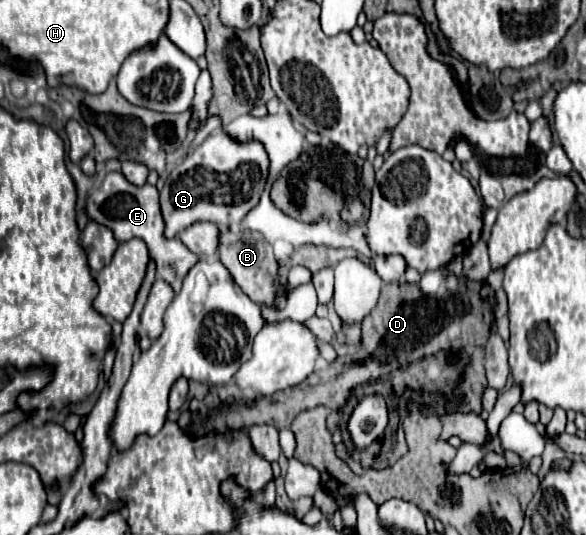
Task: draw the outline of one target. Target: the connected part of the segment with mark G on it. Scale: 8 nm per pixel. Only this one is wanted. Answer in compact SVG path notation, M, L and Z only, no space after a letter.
M221 129L213 131L193 153L189 153L173 169L169 181L165 183L161 191L161 213L165 219L165 237L173 239L181 229L197 221L213 221L213 223L225 223L225 225L233 221L241 221L257 205L267 181L267 169L269 169L269 159L261 143L249 141L239 145L233 139L229 139Z

